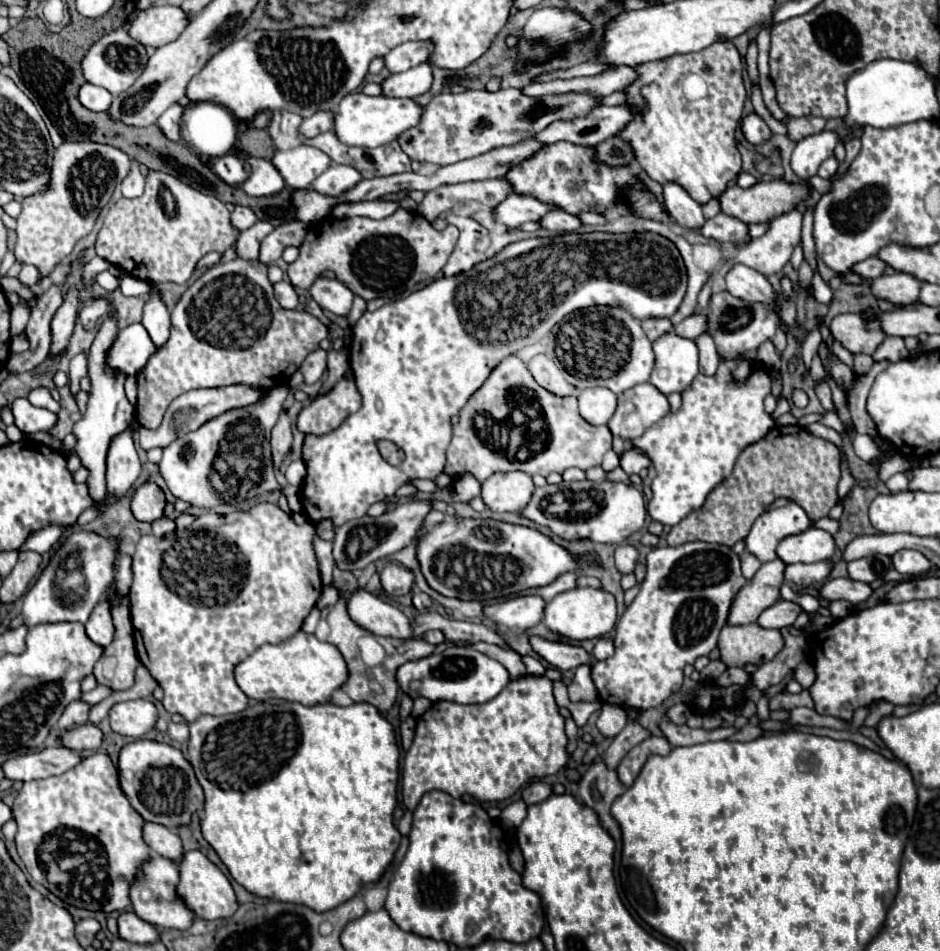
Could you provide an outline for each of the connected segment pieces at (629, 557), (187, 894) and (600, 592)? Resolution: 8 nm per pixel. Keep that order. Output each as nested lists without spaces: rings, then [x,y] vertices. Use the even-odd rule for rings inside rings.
[[[620,545],[620,547],[616,549],[616,569],[618,569],[622,575],[632,573],[636,561],[638,561],[638,551],[636,551],[636,547]]]
[[[202,851],[184,853],[184,859],[180,861],[178,895],[196,913],[196,917],[202,917],[208,921],[232,917],[238,909],[238,901],[236,901],[236,895],[234,895],[234,889],[232,889],[228,877]]]
[[[576,587],[572,591],[564,591],[556,595],[550,603],[544,607],[542,623],[572,641],[584,641],[584,639],[596,639],[606,635],[614,623],[616,623],[616,601],[612,593],[606,593],[604,589],[592,589],[592,587]]]

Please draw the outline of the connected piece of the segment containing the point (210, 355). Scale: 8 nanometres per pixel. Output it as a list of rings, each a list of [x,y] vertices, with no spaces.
[[[232,259],[208,267],[180,297],[172,311],[170,339],[148,359],[138,379],[138,407],[136,417],[142,427],[156,429],[162,423],[168,405],[182,393],[206,387],[248,385],[262,391],[286,385],[298,371],[308,353],[316,351],[320,341],[328,337],[328,327],[306,311],[282,309],[274,297],[272,283],[268,281],[268,267],[264,263]]]

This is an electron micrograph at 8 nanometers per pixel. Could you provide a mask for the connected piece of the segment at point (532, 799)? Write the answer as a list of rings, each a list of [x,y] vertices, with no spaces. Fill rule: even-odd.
[[[534,781],[528,787],[522,789],[522,799],[526,801],[526,805],[534,805],[540,803],[544,799],[548,799],[552,795],[552,785],[542,783],[542,781]]]

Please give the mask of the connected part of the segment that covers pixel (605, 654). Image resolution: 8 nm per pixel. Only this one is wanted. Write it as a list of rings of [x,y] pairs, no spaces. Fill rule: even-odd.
[[[602,637],[602,639],[598,639],[598,643],[594,645],[592,655],[594,655],[598,661],[612,657],[612,655],[614,655],[614,641],[612,641],[610,637]]]

